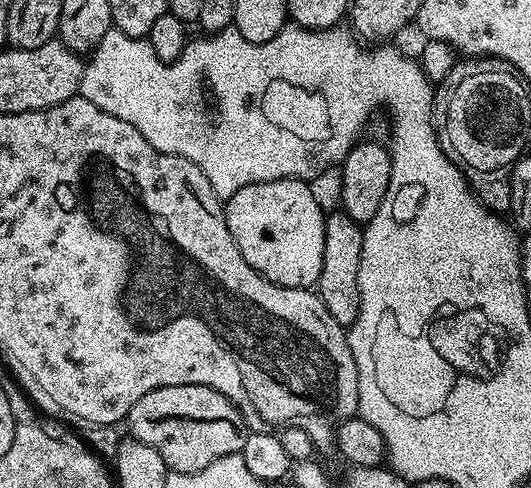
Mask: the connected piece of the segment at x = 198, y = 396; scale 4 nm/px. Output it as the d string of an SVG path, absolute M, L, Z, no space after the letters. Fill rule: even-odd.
M165 386L153 390L129 410L125 427L134 439L153 446L173 472L205 470L205 466L217 462L217 458L242 453L249 435L237 406L209 386Z

